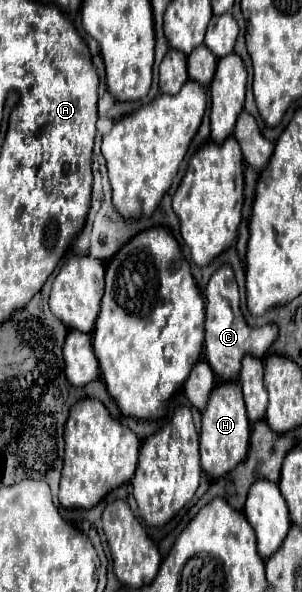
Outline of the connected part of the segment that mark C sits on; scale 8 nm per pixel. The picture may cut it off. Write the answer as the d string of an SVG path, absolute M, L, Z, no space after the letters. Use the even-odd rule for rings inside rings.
M228 264L220 266L206 290L206 342L204 342L204 350L206 350L206 358L208 364L212 366L212 370L226 382L236 382L238 374L240 374L240 362L246 354L254 356L254 358L264 358L268 348L272 346L274 338L278 338L278 326L274 324L266 324L262 328L252 328L244 322L244 316L240 312L240 300L238 300L238 284L234 278L234 272Z

